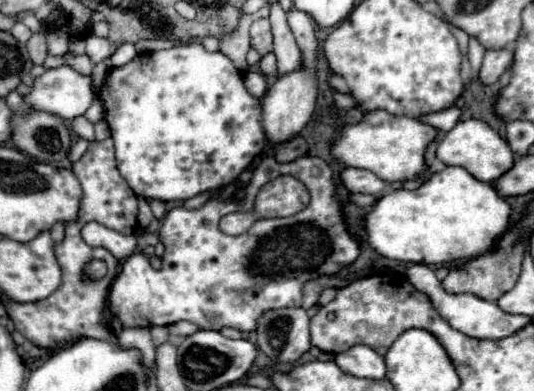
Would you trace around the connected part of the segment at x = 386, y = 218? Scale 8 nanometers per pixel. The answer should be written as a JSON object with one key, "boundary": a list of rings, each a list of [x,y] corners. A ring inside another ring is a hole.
{"boundary":[[[446,166],[414,192],[402,188],[382,196],[366,222],[368,244],[378,254],[400,262],[438,266],[490,254],[512,224],[512,206],[492,184],[478,182],[468,170],[458,166]]]}

